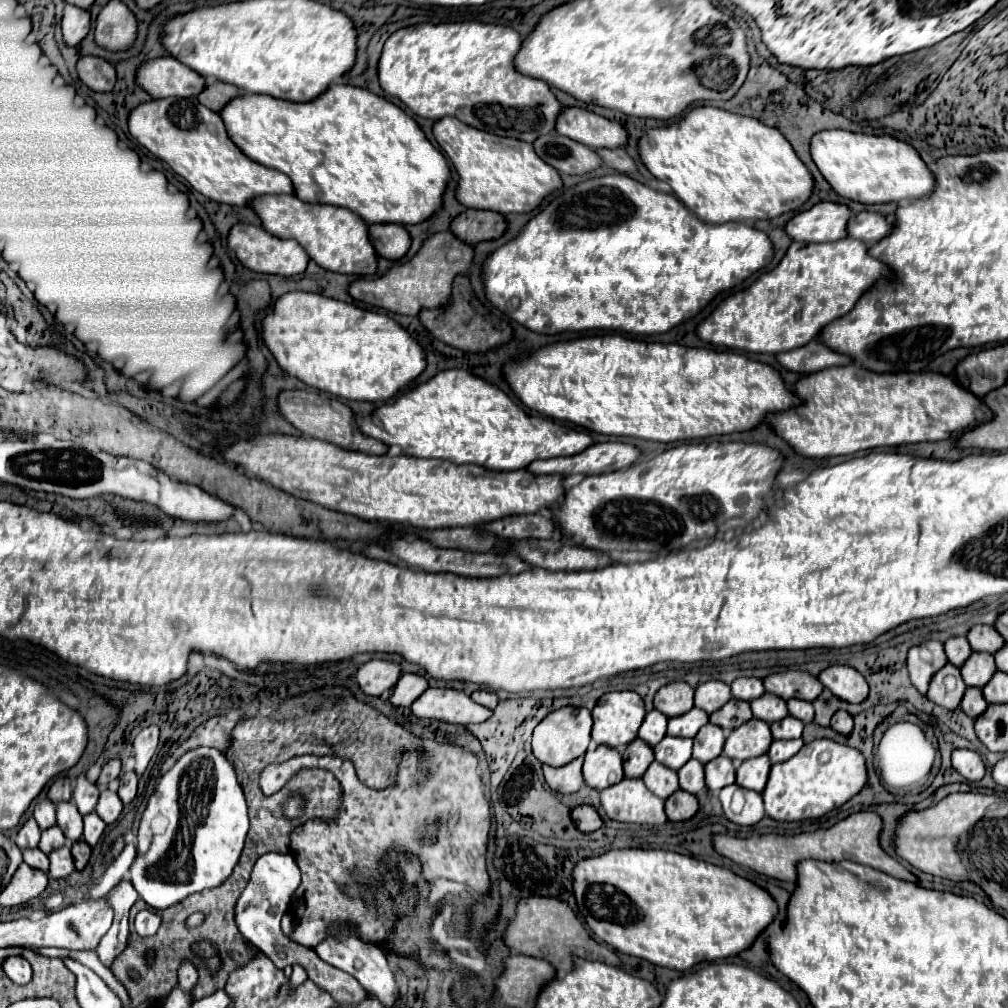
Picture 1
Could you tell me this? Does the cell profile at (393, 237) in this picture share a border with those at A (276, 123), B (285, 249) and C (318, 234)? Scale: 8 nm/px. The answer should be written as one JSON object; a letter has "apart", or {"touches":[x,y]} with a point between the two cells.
{"A":{"touches":[388,223]},"B":"apart","C":{"touches":[371,241]}}

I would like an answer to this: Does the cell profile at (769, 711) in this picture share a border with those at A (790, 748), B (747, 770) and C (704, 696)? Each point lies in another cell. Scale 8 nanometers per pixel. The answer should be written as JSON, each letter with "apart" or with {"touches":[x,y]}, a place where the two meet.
{"A":"apart","B":"apart","C":"apart"}

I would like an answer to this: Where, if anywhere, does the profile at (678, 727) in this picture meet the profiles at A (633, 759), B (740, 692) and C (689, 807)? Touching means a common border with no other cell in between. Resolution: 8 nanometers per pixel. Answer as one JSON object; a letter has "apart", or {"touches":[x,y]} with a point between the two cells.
{"A":"apart","B":"apart","C":"apart"}

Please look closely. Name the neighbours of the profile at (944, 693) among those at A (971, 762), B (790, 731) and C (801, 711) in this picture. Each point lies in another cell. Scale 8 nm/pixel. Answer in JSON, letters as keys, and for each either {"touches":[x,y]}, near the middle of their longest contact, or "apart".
{"A":"apart","B":"apart","C":"apart"}

